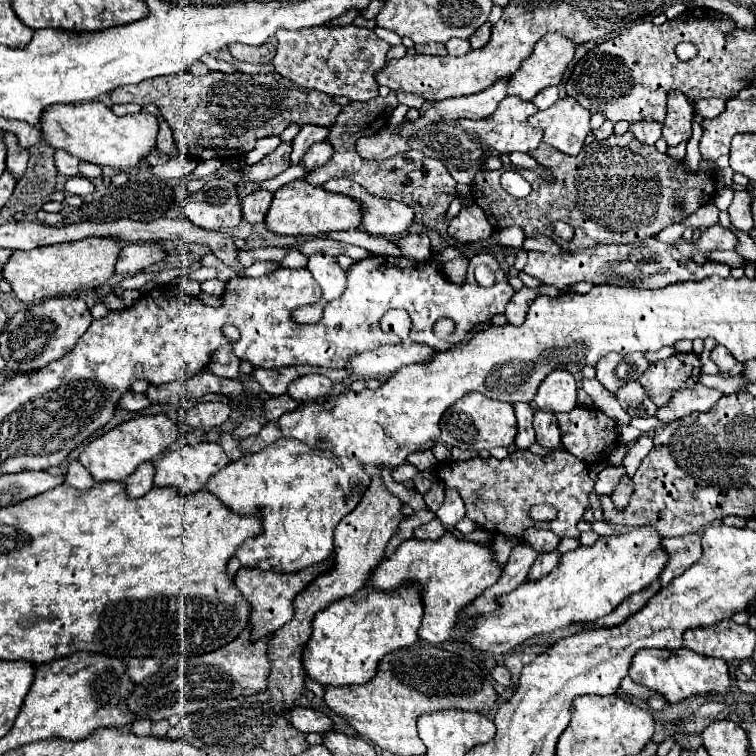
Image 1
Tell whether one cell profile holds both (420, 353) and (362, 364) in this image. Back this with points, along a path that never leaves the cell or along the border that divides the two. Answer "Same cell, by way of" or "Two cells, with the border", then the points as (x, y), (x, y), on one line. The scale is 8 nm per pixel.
Same cell, by way of (391, 361)

